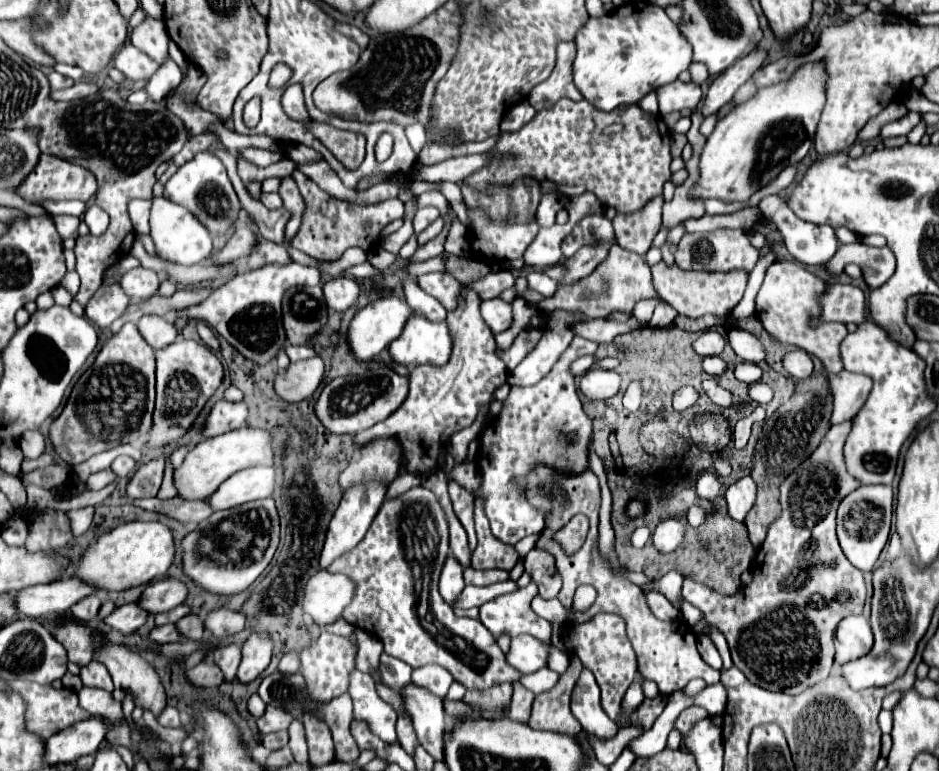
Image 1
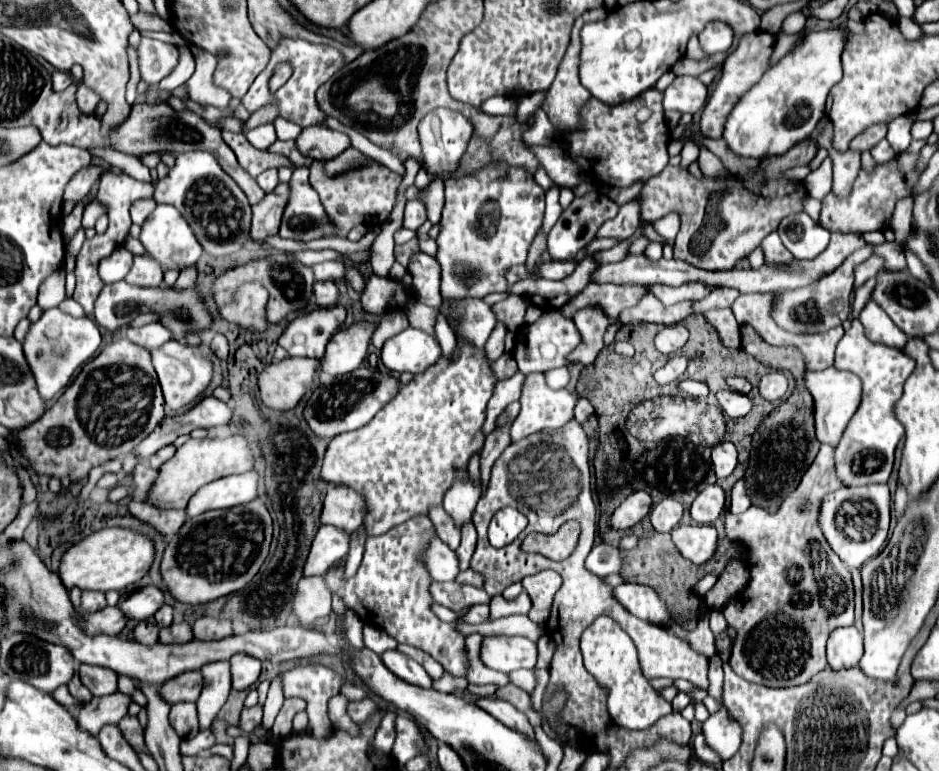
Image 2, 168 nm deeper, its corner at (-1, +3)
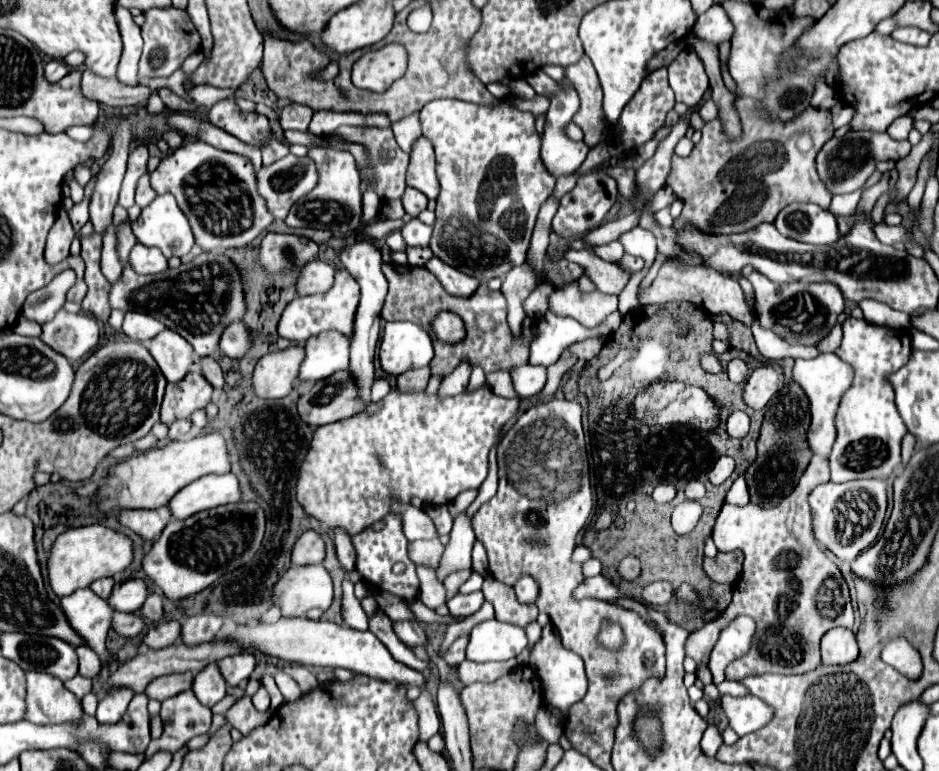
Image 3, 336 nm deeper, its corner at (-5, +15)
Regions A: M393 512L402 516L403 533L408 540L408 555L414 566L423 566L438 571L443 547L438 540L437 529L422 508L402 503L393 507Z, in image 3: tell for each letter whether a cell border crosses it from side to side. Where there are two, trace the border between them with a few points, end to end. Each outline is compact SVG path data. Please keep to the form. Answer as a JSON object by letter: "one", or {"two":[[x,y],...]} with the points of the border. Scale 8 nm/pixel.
{"A":{"two":[[437,539],[413,540],[408,543]]}}

